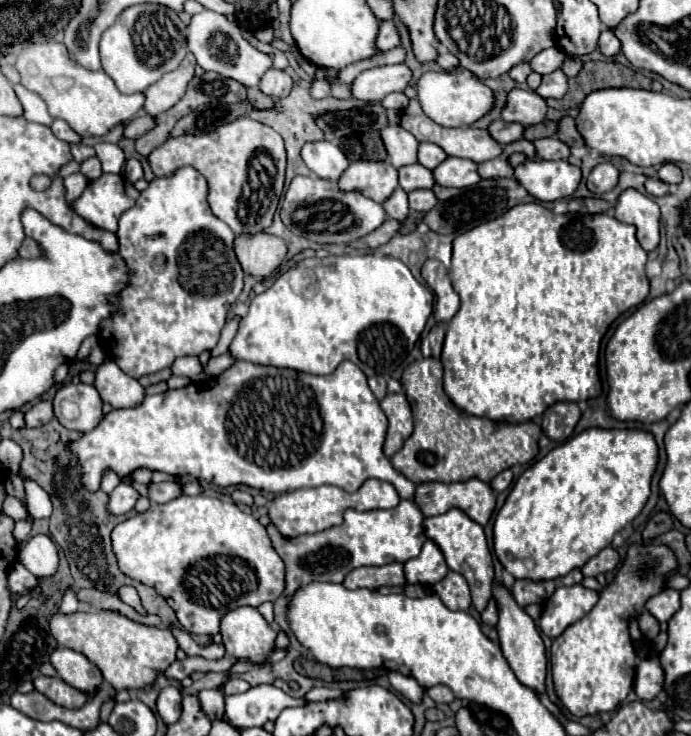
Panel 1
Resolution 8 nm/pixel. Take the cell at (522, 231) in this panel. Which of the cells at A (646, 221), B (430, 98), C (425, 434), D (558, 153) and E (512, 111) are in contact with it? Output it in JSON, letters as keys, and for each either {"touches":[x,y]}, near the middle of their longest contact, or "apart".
{"A":{"touches":[635,231]},"B":"apart","C":{"touches":[476,415]},"D":"apart","E":"apart"}

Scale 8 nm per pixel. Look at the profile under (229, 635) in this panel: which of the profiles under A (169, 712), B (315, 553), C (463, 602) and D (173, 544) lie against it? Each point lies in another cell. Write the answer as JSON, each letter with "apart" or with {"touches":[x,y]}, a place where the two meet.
{"A":"apart","B":"apart","C":"apart","D":{"touches":[234,609]}}

